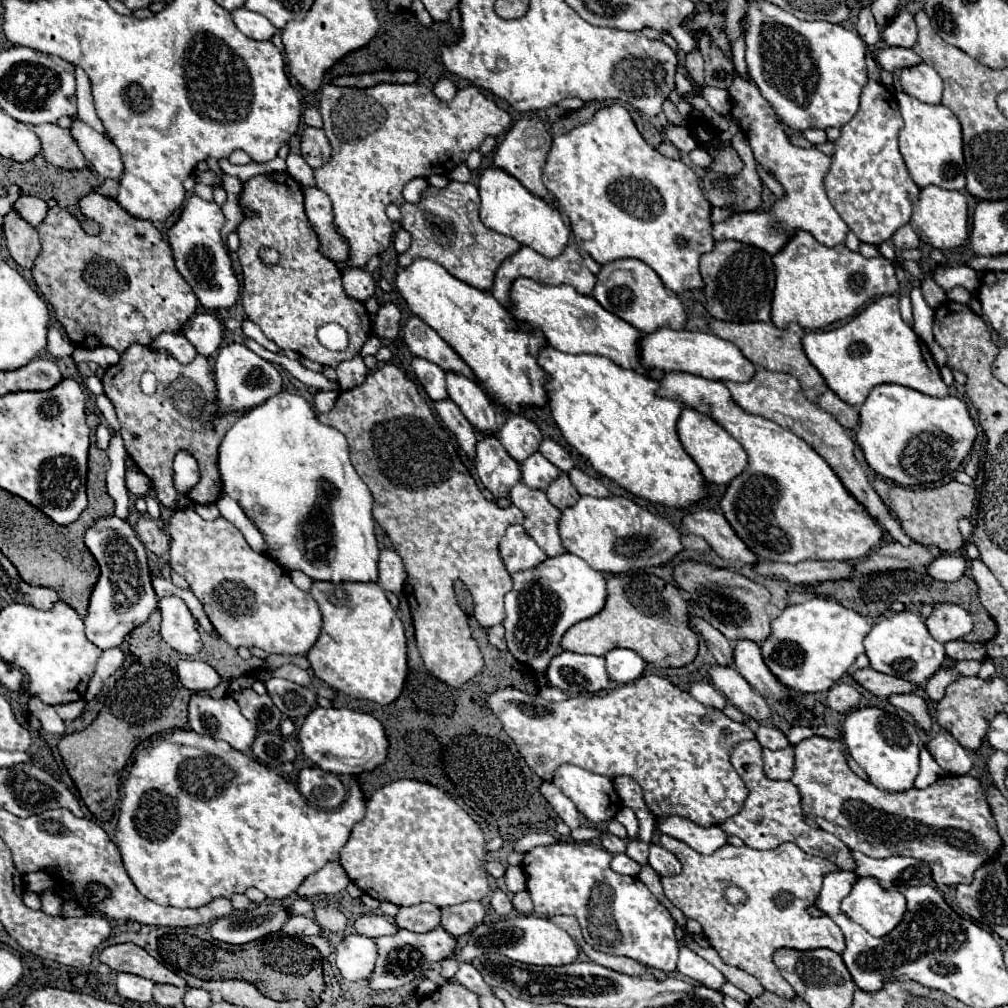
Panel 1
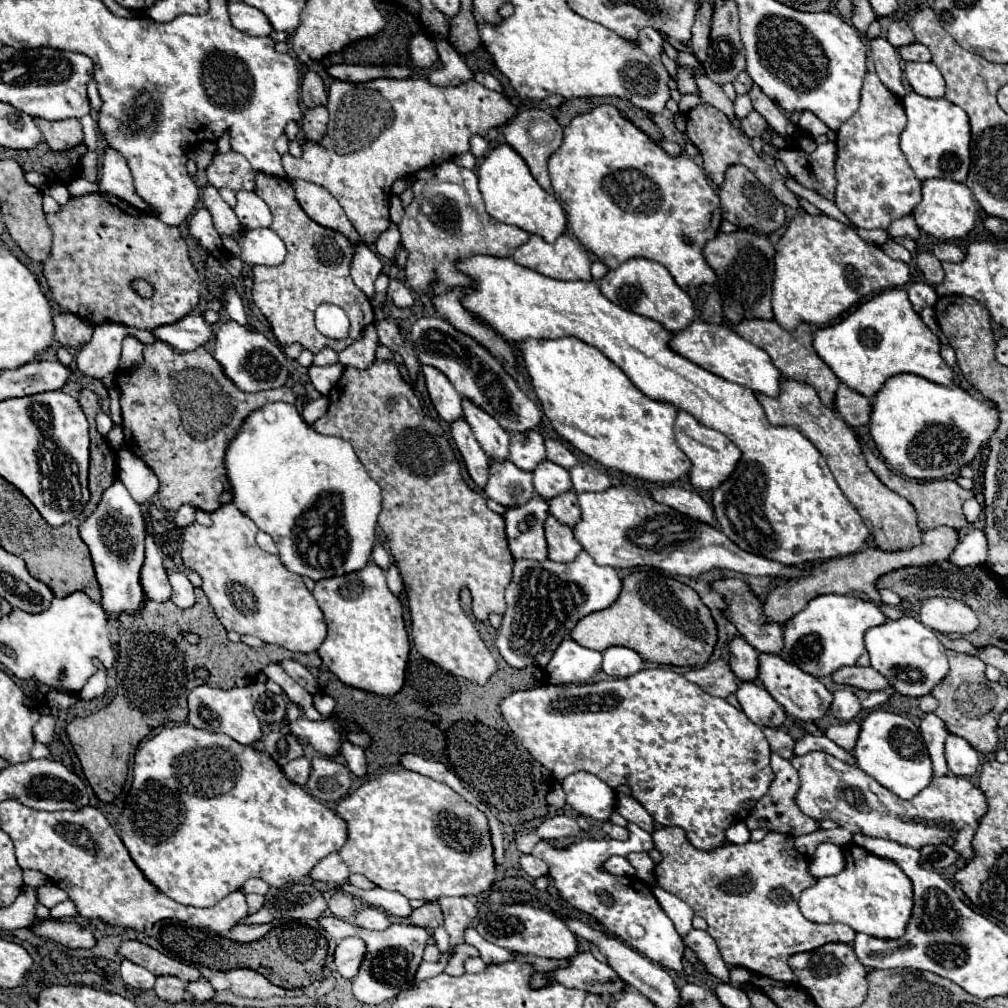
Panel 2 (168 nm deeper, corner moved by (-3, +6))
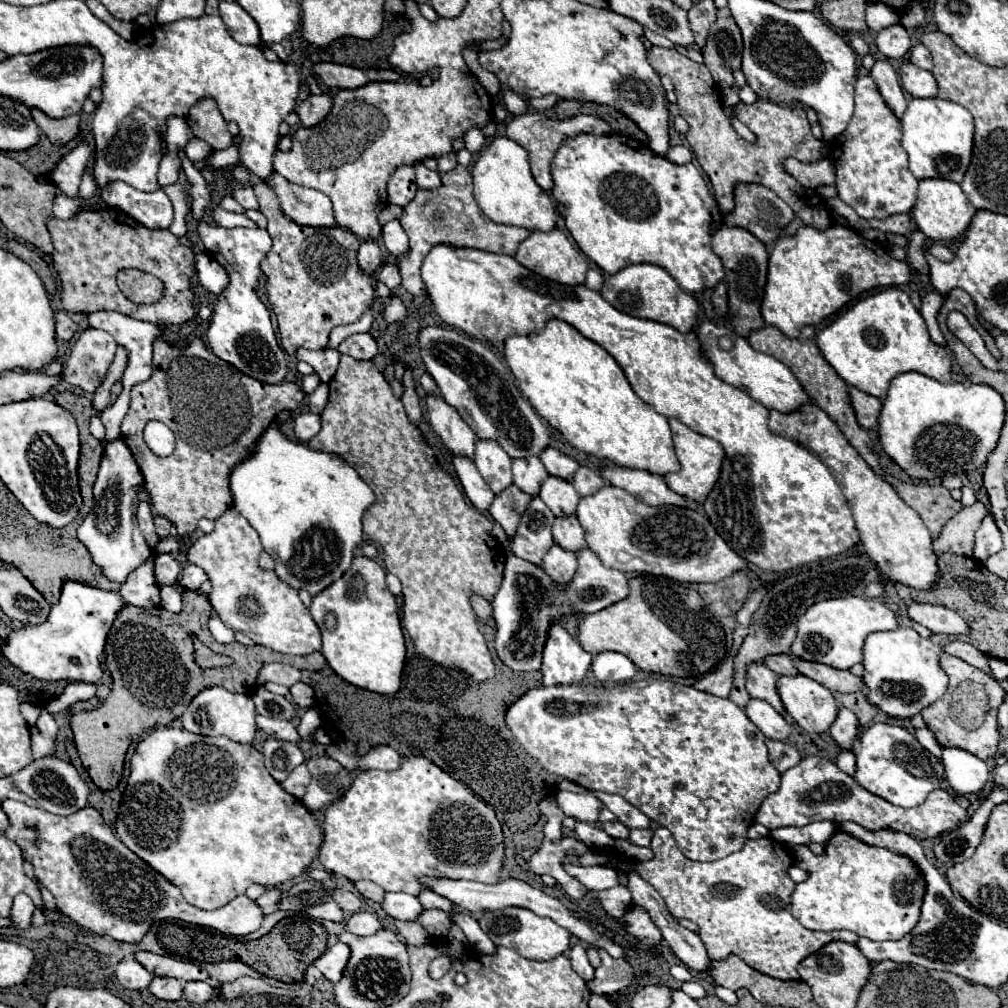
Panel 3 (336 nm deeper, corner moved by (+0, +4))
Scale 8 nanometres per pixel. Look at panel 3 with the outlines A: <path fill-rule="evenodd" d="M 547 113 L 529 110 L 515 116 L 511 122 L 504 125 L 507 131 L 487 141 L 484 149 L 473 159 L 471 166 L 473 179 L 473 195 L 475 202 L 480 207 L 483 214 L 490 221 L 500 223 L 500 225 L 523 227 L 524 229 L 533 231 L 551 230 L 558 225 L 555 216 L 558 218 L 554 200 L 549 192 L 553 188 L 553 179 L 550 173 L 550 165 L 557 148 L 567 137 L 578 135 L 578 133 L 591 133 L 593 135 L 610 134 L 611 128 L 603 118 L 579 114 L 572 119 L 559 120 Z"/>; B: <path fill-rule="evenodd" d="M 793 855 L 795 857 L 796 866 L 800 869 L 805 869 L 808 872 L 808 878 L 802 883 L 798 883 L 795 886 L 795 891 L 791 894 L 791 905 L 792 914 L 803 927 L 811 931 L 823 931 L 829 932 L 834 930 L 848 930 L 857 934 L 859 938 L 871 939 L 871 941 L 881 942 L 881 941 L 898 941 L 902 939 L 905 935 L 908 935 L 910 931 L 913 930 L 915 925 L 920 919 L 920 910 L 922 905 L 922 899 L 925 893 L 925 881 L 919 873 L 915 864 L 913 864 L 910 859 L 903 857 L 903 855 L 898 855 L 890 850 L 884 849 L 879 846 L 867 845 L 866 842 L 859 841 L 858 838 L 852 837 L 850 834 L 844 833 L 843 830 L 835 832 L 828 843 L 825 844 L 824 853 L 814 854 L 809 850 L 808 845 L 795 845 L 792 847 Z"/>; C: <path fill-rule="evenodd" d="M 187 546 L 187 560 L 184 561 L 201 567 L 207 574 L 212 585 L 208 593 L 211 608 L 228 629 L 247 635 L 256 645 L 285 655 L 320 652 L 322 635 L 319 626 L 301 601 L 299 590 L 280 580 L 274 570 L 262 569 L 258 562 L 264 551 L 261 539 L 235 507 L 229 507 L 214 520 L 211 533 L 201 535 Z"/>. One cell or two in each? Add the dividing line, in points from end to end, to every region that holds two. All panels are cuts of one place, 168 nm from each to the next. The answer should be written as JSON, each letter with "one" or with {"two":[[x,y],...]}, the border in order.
{"A":{"two":[[502,134],[517,141],[526,150],[532,177],[548,193]]},"B":"one","C":"one"}

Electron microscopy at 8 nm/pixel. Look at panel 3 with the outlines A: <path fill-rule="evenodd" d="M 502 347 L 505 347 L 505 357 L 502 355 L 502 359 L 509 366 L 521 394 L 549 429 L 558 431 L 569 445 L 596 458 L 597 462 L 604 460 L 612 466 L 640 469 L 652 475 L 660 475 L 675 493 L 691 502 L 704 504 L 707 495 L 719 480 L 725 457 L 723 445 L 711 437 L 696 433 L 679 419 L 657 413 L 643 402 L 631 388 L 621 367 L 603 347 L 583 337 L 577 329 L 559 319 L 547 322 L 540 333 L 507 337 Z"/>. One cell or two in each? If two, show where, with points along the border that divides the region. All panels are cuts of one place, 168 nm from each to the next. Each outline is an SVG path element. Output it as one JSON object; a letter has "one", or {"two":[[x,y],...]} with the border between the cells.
{"A":{"two":[[669,418],[671,440],[680,467],[669,472],[664,478]]}}

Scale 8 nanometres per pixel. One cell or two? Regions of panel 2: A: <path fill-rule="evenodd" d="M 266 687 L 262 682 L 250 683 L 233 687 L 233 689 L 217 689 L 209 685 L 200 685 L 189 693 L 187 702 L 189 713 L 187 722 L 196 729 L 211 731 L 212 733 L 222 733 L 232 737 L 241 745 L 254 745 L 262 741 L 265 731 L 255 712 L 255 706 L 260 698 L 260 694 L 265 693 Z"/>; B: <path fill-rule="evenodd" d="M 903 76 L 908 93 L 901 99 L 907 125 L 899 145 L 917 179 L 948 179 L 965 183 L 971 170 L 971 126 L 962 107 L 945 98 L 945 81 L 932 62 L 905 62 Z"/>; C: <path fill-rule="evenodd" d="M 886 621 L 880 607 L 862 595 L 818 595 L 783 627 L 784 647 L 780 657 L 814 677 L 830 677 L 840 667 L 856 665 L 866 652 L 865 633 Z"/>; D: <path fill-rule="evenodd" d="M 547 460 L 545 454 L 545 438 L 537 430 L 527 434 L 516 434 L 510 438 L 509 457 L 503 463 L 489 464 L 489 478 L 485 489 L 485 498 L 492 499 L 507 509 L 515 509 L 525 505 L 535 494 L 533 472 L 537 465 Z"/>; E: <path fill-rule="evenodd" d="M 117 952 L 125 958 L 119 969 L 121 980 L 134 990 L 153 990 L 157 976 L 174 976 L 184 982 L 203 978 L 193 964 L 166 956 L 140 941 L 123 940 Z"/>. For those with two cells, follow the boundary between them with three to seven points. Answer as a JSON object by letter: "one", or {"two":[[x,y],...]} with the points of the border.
{"A":"one","B":{"two":[[910,91],[912,90],[932,98],[944,97]]},"C":"one","D":{"two":[[508,460],[519,469],[532,472]]},"E":{"two":[[125,959],[127,958],[140,964],[157,975]]}}

